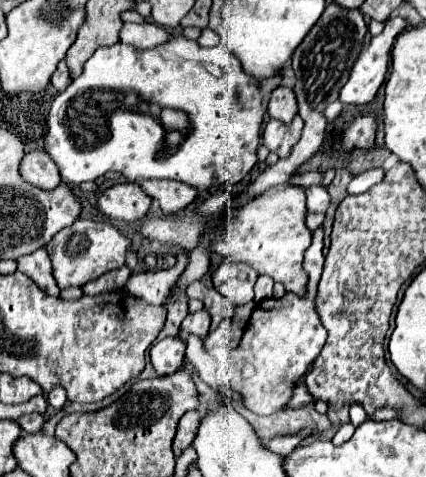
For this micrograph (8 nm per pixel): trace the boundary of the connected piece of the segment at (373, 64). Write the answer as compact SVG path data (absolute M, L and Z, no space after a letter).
M392 17L386 21L384 31L376 37L372 37L370 45L362 49L358 55L348 83L340 91L340 101L346 105L366 105L370 103L380 85L386 79L388 65L390 65L390 51L396 41L396 37L406 29L408 21L402 17Z

